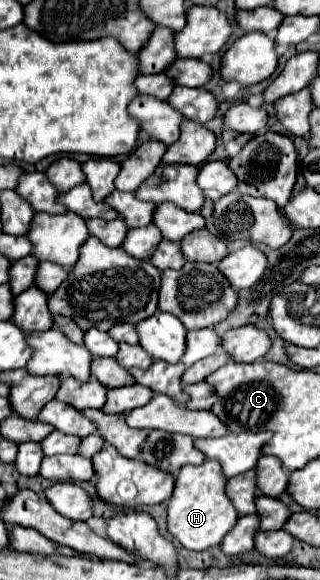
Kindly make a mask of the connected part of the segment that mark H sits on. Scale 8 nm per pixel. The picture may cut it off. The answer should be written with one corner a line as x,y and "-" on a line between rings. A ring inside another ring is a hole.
206,460
200,466
182,466
182,470
178,472
174,494
166,510
168,512
166,526
168,526
168,532
186,550
200,552
200,550
218,546
222,538
234,528
234,522
238,520
238,512
228,500
224,486
226,486
226,478
222,476
220,464
214,460

